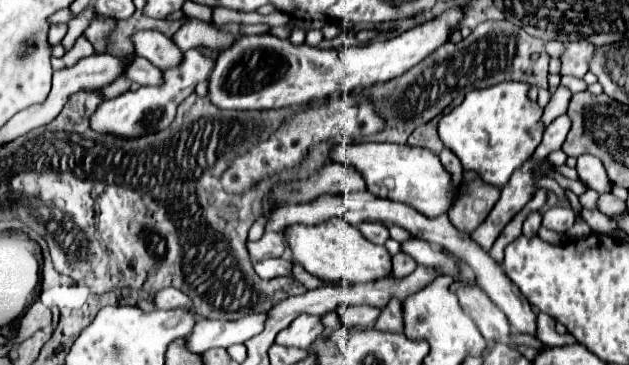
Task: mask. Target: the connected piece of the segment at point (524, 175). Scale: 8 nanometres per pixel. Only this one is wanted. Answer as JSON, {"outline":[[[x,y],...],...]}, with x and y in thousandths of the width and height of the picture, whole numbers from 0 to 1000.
{"outline":[[[863,433],[863,438],[838,438],[838,449],[831,449],[831,460],[825,460],[825,471],[819,471],[819,482],[812,482],[812,493],[803,504],[803,515],[797,521],[797,542],[790,548],[790,559],[787,559],[787,570],[777,581],[777,592],[768,603],[768,614],[762,614],[762,625],[755,625],[755,636],[749,636],[749,652],[768,679],[768,685],[781,685],[781,674],[784,674],[784,663],[790,658],[790,647],[793,647],[793,636],[812,608],[812,597],[822,586],[822,581],[828,581],[831,570],[835,570],[835,559],[844,548],[844,537],[851,532],[851,493],[854,488],[860,488],[860,482],[870,482],[870,488],[879,488],[879,493],[886,493],[886,504],[895,515],[895,521],[908,521],[908,526],[914,526],[917,537],[921,537],[921,526],[927,532],[933,515],[930,515],[930,504],[917,504],[917,499],[911,499],[911,493],[905,493],[905,488],[898,488],[898,482],[892,482],[889,471],[882,471],[882,466],[866,466],[870,455],[876,455],[876,444],[870,438],[870,433]]]}

